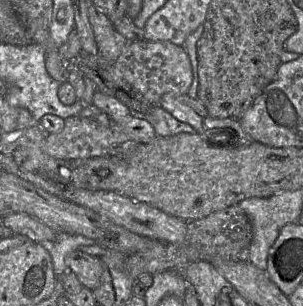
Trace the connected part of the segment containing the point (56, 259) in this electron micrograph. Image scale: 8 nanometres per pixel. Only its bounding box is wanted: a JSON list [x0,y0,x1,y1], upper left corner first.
[39,232,99,274]

